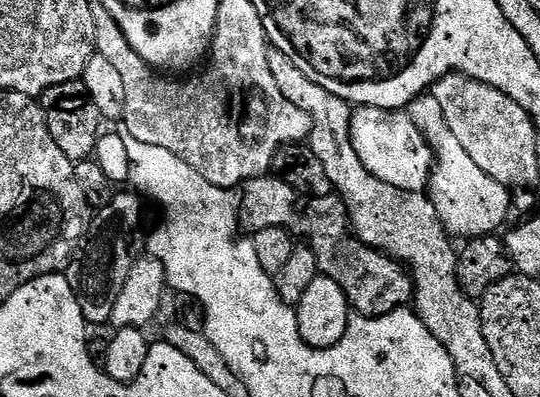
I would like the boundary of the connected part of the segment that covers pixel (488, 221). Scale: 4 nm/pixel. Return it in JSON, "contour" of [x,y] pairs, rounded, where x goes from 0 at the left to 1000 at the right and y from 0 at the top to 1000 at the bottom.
{"contour":[[[791,232],[761,257],[752,272],[752,285],[763,312],[770,312],[770,322],[781,327],[781,340],[804,373],[807,406],[804,436],[796,443],[793,496],[802,509],[826,587],[843,602],[869,605],[915,589],[922,577],[928,582],[930,557],[944,529],[946,481],[919,453],[911,453],[904,433],[889,426],[881,403],[874,403],[874,393],[859,383],[852,353],[837,343],[837,322],[830,322],[822,302],[815,252],[807,252],[802,234]]]}

